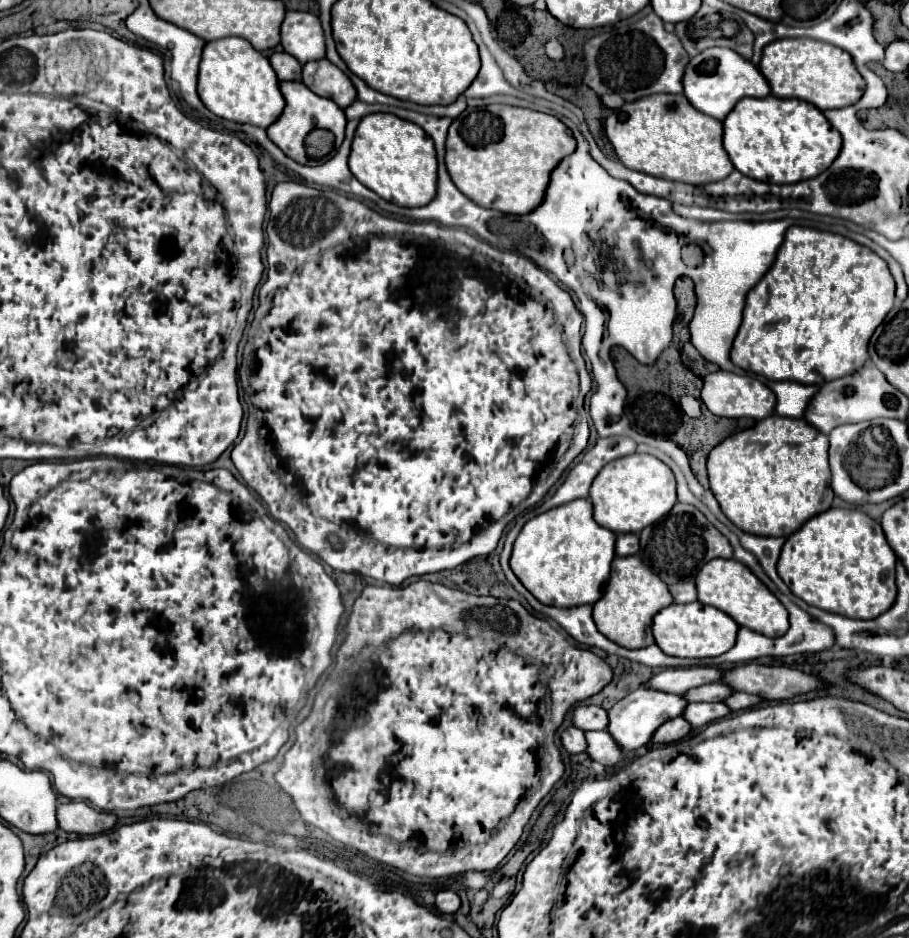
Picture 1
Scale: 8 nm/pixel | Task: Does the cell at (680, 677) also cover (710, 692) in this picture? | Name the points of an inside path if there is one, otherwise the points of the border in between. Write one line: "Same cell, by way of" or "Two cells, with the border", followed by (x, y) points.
Two cells, with the border (682, 696), (683, 694), (685, 694), (685, 692), (687, 692), (687, 690), (695, 689), (697, 686), (703, 686), (703, 684), (712, 684), (721, 681)

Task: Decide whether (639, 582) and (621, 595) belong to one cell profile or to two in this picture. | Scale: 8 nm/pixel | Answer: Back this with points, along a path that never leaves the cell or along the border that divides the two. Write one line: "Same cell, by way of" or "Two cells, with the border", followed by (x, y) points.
Same cell, by way of (626, 583)

